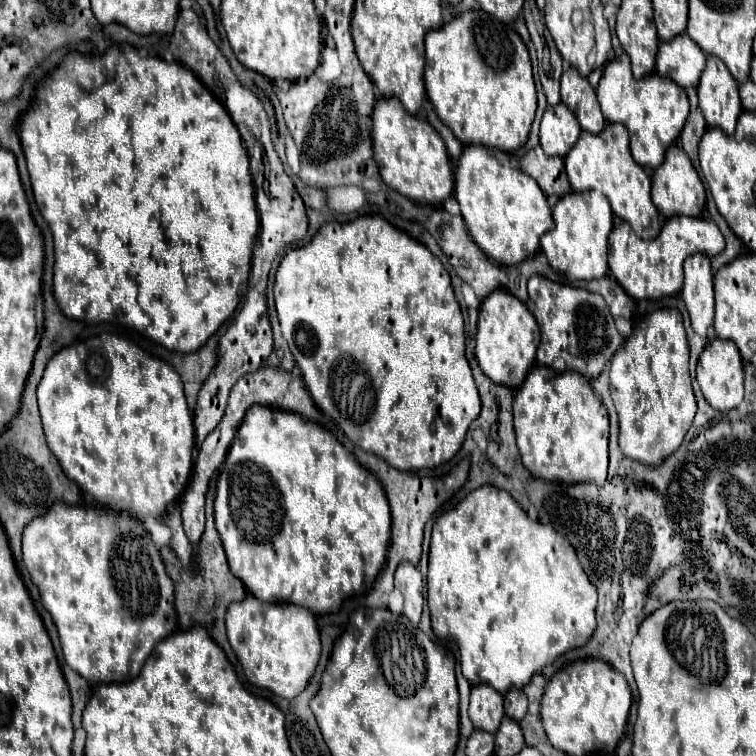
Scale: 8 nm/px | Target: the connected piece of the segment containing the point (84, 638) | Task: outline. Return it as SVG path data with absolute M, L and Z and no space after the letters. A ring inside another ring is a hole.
M56 504L50 514L34 518L26 526L22 552L32 582L40 590L42 604L58 628L66 664L90 684L130 682L130 678L140 674L150 650L176 630L172 580L150 534L132 516L120 512L100 514L86 506L64 508L64 504Z

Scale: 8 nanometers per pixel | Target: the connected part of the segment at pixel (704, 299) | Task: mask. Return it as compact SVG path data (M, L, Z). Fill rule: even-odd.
M694 254L686 258L682 300L690 314L694 332L702 338L708 338L710 326L714 322L714 288L710 258L706 254Z

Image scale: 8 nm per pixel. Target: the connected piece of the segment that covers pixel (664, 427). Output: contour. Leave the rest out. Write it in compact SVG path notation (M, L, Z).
M656 310L634 326L630 338L626 338L626 344L610 362L610 390L620 420L620 450L626 458L658 466L678 450L696 414L696 398L688 370L688 340L678 310Z

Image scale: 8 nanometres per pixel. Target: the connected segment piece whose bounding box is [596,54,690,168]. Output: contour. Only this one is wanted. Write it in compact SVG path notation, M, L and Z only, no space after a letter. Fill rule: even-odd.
M626 54L614 56L610 62L606 62L600 84L596 88L598 102L602 106L604 116L610 122L620 122L630 132L630 152L634 160L640 166L658 168L664 160L666 150L676 142L678 134L682 132L682 126L688 118L688 96L684 88L678 84L658 76L650 74L642 80L636 80L630 70L630 58Z

